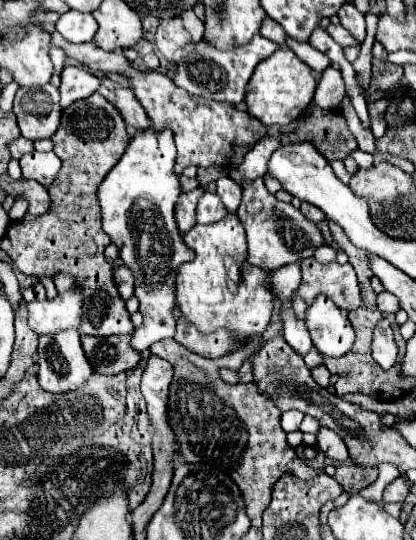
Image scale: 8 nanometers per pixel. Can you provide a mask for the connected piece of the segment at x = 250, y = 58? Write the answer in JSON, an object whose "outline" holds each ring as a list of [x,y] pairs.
{"outline":[[[260,33],[254,35],[254,39],[246,45],[238,45],[230,51],[220,51],[208,41],[198,41],[198,43],[186,43],[180,51],[180,59],[176,61],[176,75],[174,83],[188,91],[190,95],[198,95],[204,99],[214,99],[214,101],[226,101],[232,105],[238,105],[244,101],[246,95],[246,85],[250,75],[254,73],[254,67],[270,57],[274,51],[278,51],[280,45],[262,37]]]}

